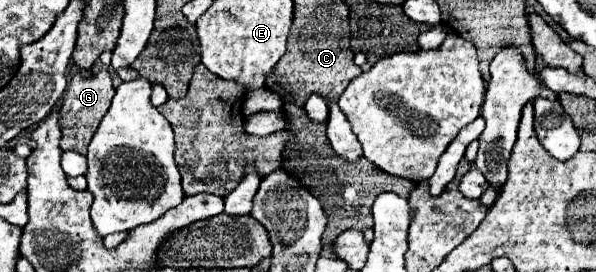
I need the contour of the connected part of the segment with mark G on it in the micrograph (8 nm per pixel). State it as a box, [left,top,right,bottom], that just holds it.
[59,71,113,155]

